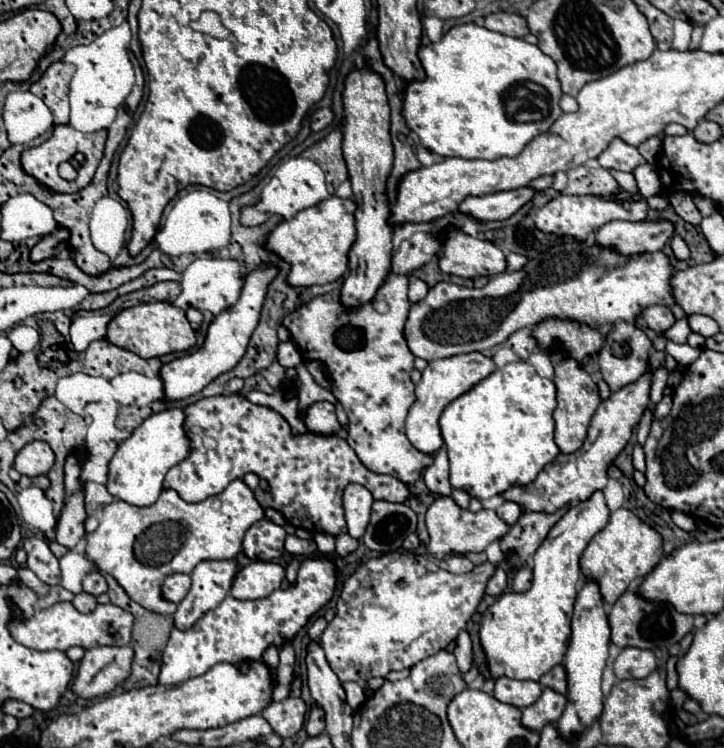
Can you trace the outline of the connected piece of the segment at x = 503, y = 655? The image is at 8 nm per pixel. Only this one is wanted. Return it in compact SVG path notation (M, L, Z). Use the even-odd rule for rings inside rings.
M596 490L584 502L572 504L534 552L532 588L522 594L504 592L488 608L480 624L480 640L492 678L508 676L514 680L538 680L552 670L552 666L562 662L570 640L576 582L580 580L580 554L592 536L608 524L608 518L610 510L602 490Z

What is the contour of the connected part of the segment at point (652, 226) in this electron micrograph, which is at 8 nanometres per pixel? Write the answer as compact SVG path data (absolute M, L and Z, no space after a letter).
M612 220L598 230L596 242L600 246L614 246L622 254L642 254L662 250L672 236L674 224L668 220Z

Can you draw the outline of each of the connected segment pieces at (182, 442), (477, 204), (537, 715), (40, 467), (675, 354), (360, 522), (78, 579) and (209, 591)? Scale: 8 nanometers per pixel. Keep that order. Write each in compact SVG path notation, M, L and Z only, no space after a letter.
M168 408L158 414L148 416L128 440L118 446L110 462L108 474L108 492L128 504L134 506L150 506L162 492L162 480L166 472L180 464L190 454L190 438L184 430L184 410L182 408Z
M524 186L524 190L508 190L508 192L486 194L482 198L468 196L458 206L458 212L472 216L478 222L506 220L512 214L516 214L526 202L530 202L532 196L534 196L534 190L528 188L528 186Z
M542 688L542 696L522 710L522 724L530 730L540 732L548 722L558 722L566 706L566 696L554 692L552 688Z
M30 442L26 444L18 454L14 468L20 474L26 474L30 478L48 474L48 470L54 466L54 452L48 442Z
M668 342L666 344L666 352L680 364L680 366L690 366L698 356L700 356L700 350L698 348L692 348L688 344L676 344L676 342Z
M350 484L344 490L344 512L348 522L348 534L362 538L372 510L372 494L362 484Z
M66 552L60 558L60 570L62 570L62 586L74 594L82 592L82 578L92 572L96 566L92 560L88 560L84 554L78 552Z
M236 558L200 562L192 572L190 592L178 604L178 610L174 614L174 626L178 630L188 630L208 610L216 608L228 596L236 572Z

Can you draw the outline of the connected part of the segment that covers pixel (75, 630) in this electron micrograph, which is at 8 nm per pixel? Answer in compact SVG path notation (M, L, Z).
M58 602L46 610L34 612L30 620L10 622L10 632L16 642L32 650L68 650L70 646L126 646L131 641L134 616L116 604L98 604L94 612L82 614L72 602Z

